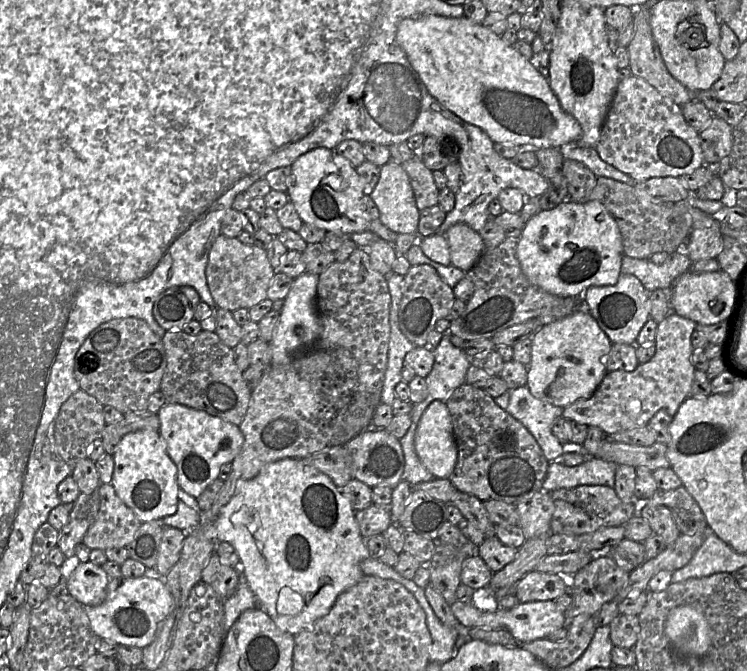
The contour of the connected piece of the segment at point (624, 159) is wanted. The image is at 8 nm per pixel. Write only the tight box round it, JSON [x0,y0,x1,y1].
[595,75,704,182]

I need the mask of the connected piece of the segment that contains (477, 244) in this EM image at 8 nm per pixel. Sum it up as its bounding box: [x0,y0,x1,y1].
[445,223,486,272]

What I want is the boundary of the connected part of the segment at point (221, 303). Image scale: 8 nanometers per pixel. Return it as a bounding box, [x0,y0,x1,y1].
[205,234,275,311]

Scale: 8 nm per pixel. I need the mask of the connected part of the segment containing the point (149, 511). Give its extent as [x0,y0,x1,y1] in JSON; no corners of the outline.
[111,429,179,523]

